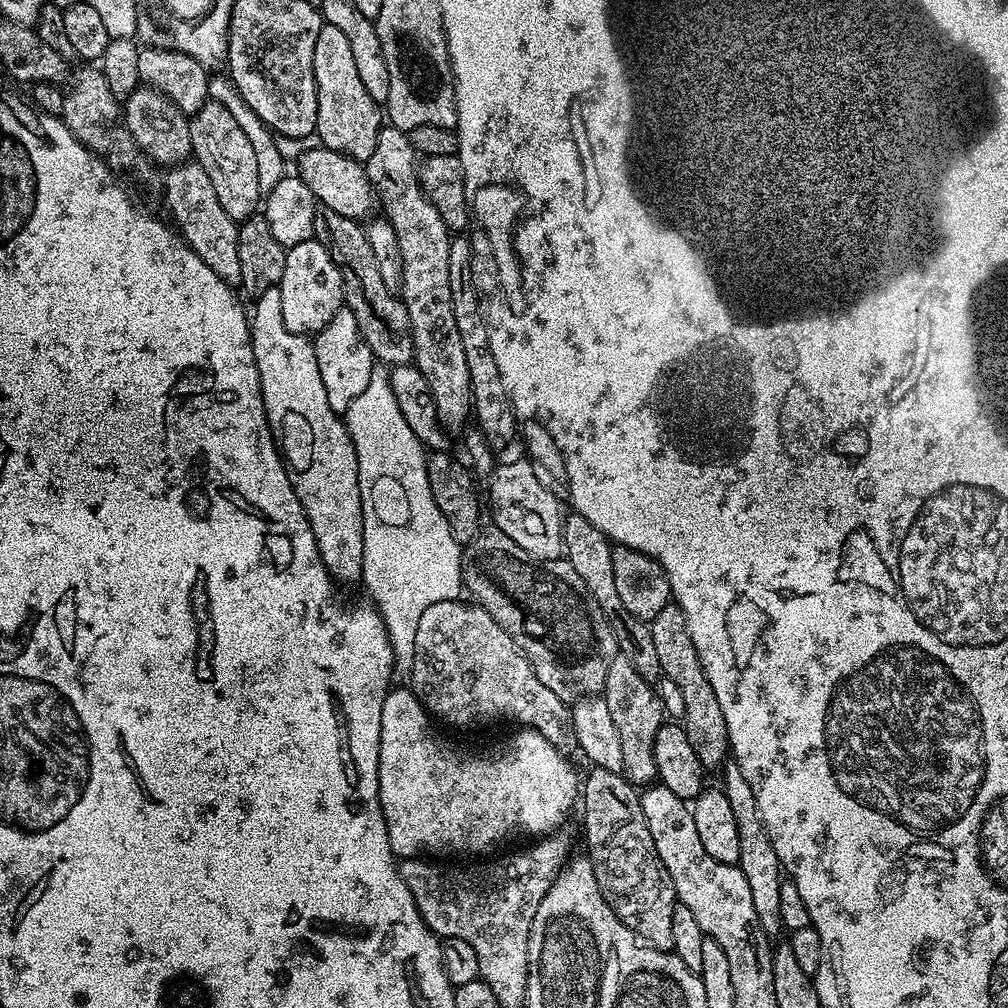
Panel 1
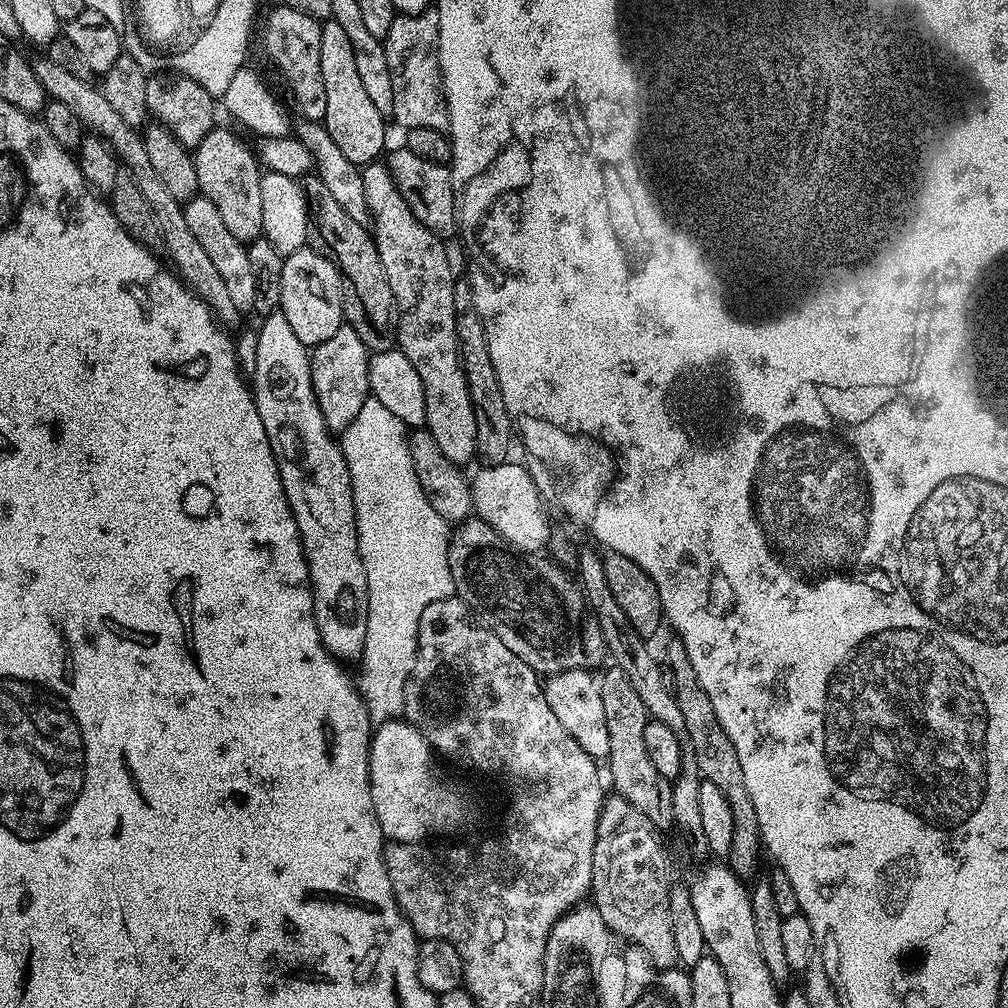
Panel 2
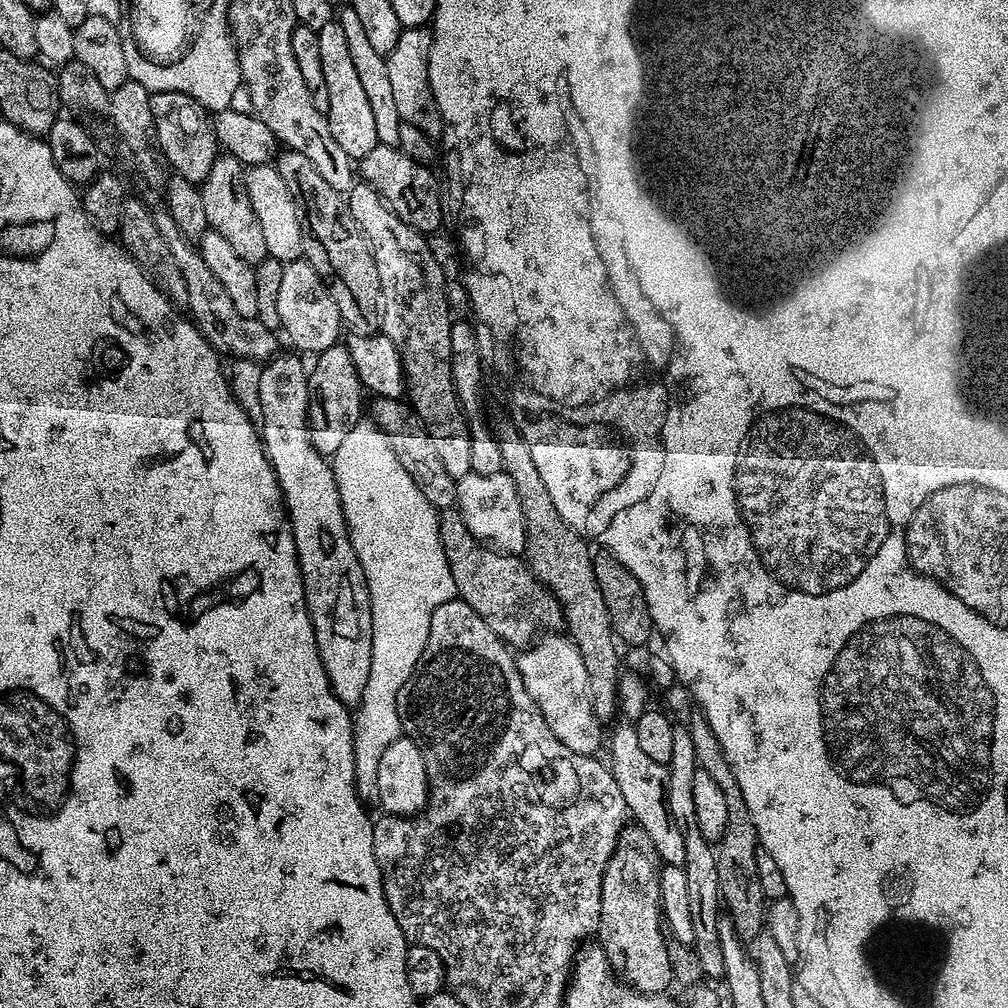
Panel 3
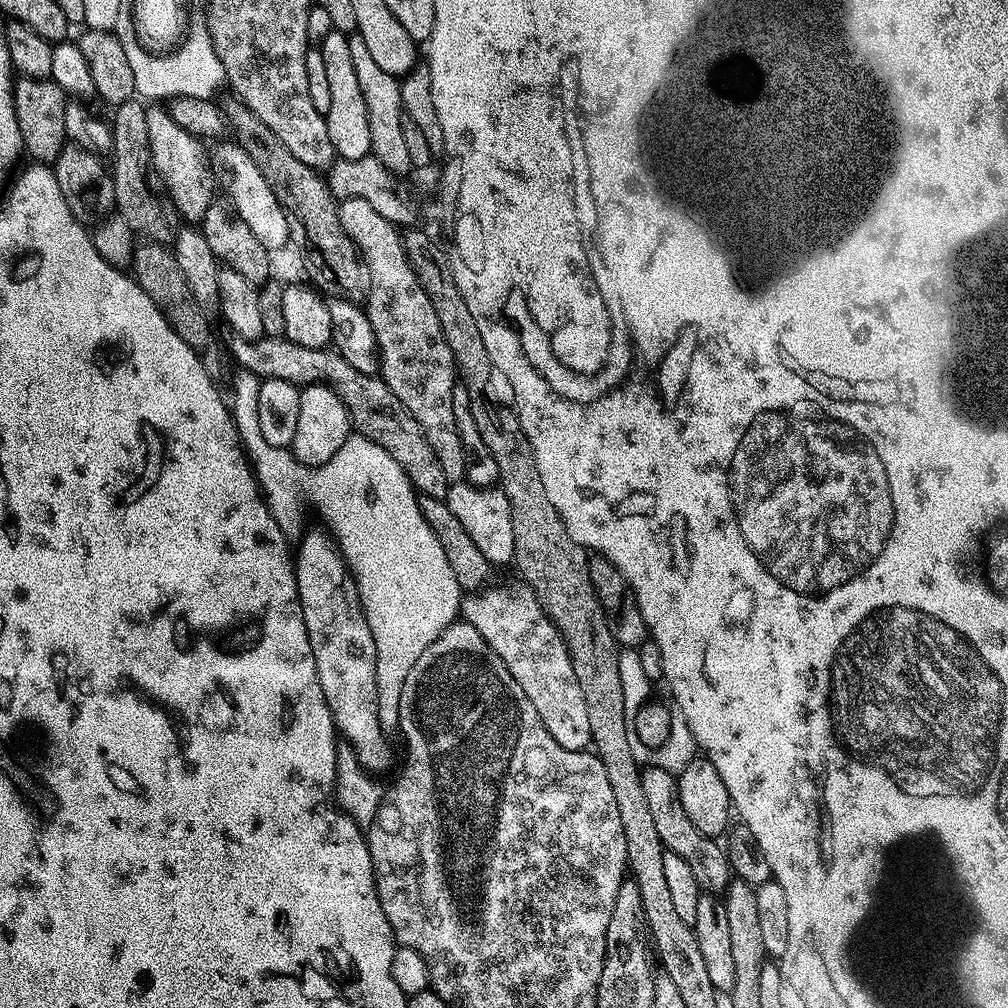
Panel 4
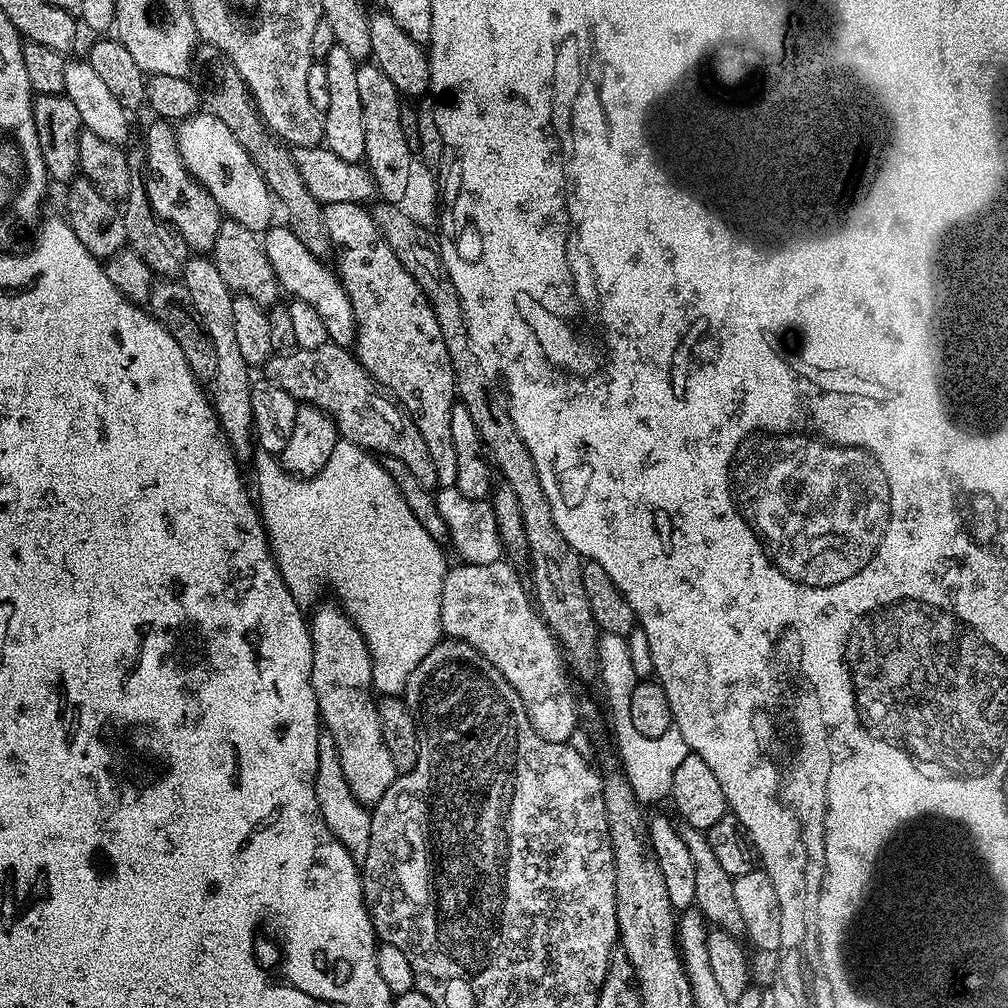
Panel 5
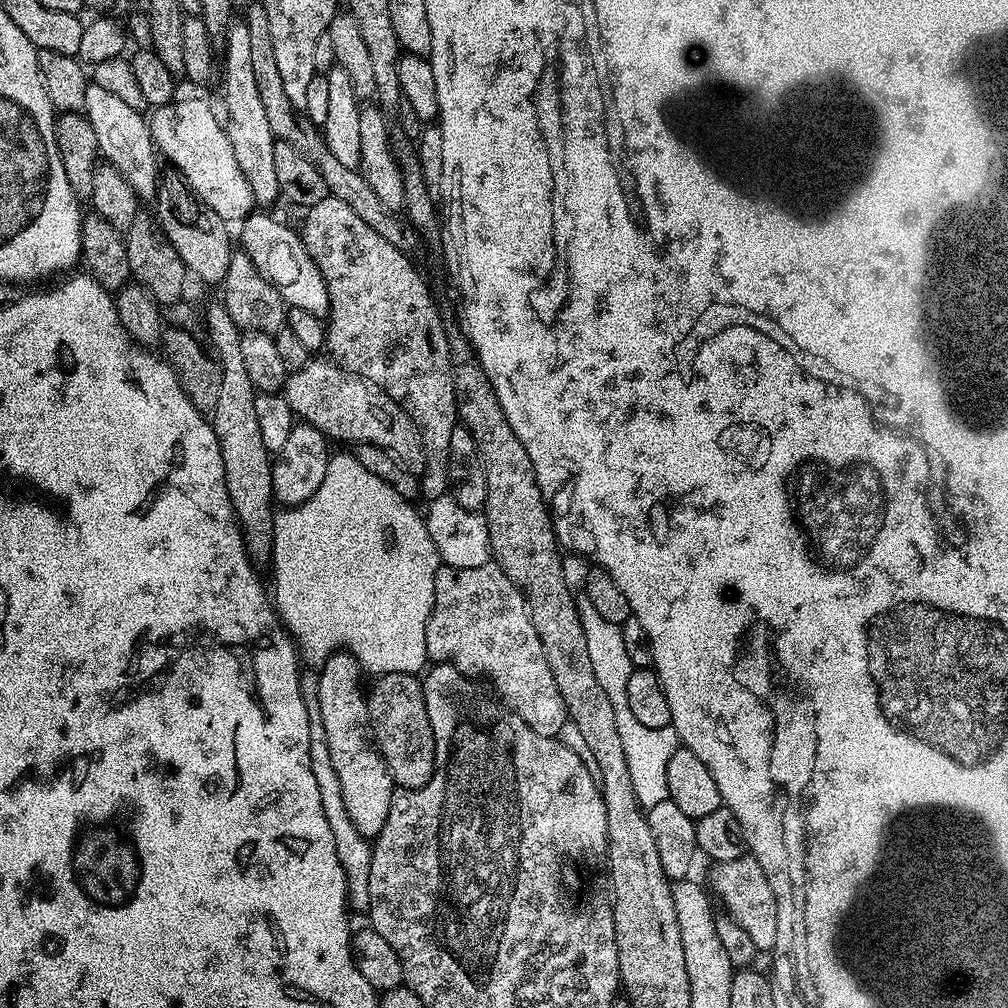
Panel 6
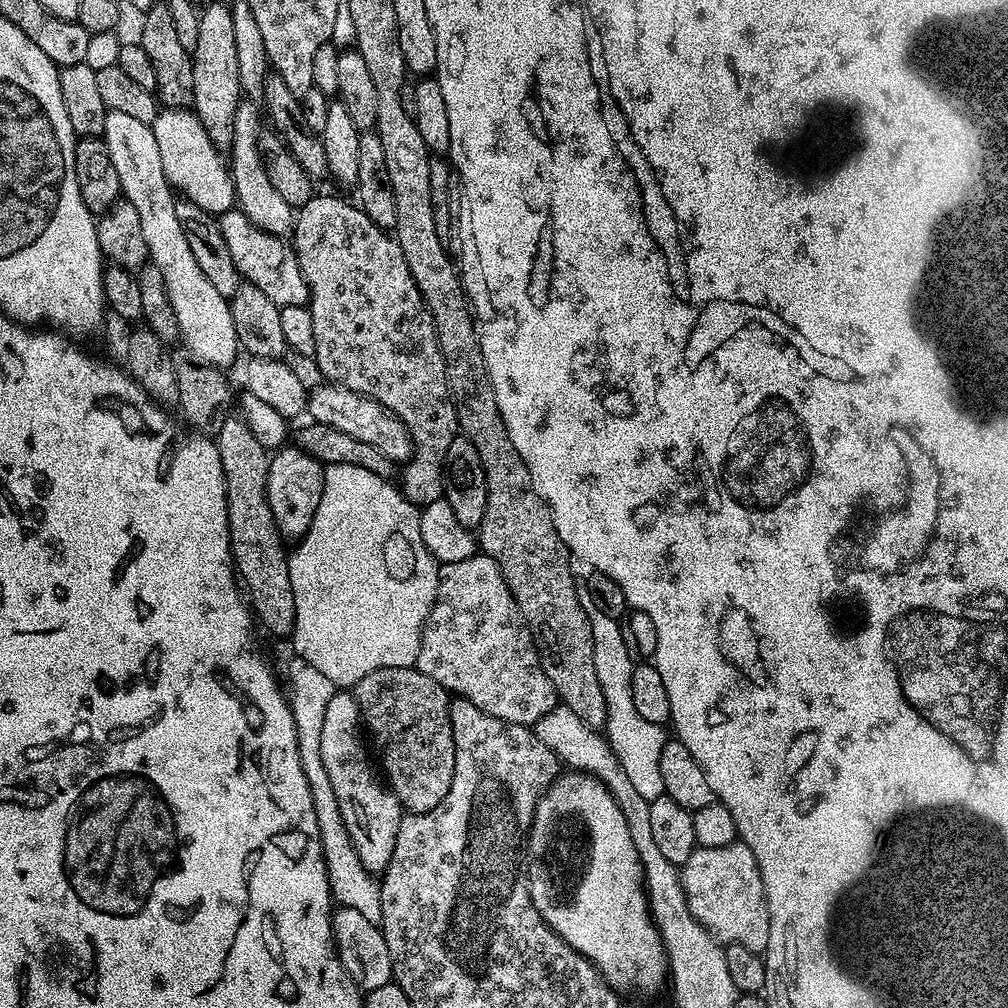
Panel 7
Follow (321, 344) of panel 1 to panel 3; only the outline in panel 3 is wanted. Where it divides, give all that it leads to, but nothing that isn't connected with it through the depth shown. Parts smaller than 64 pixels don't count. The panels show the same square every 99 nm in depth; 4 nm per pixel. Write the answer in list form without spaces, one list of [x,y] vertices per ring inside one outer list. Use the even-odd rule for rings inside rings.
[[[337,342],[315,360],[316,365],[313,368],[311,365],[308,372],[308,437],[317,457],[331,458],[342,446],[346,434],[361,420],[360,399],[366,396],[366,389],[360,384],[354,362],[350,362],[347,343]]]

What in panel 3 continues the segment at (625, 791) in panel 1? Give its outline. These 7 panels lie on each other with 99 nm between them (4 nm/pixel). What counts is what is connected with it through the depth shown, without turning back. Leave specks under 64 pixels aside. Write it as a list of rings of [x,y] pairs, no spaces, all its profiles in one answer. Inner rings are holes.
[[[628,826],[620,833],[618,842],[614,846],[614,854],[606,864],[602,878],[602,910],[598,943],[606,954],[610,966],[616,971],[617,977],[639,992],[667,993],[668,987],[674,984],[672,963],[668,953],[670,940],[666,935],[666,925],[660,910],[661,867],[660,855],[654,850],[654,842],[650,842],[646,830],[638,826]]]

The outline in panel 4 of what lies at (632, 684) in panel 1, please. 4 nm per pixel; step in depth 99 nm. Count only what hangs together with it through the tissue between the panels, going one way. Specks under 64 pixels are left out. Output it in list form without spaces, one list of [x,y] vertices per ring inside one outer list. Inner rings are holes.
[[[645,767],[640,774],[642,782],[642,794],[646,794],[646,806],[650,806],[650,815],[654,817],[654,827],[658,830],[658,838],[664,844],[665,849],[690,866],[694,870],[694,878],[700,884],[701,889],[711,890],[713,893],[723,893],[724,889],[730,883],[730,865],[728,863],[728,853],[723,847],[720,848],[713,837],[702,834],[686,818],[686,810],[682,810],[682,802],[678,798],[678,786],[676,785],[676,776],[671,772],[654,768]]]

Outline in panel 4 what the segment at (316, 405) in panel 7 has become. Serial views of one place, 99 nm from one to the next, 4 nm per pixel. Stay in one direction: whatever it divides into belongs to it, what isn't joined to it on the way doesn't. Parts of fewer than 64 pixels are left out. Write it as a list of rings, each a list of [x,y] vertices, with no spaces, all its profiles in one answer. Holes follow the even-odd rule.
[[[263,335],[258,340],[236,338],[233,341],[232,356],[237,360],[235,363],[239,367],[250,370],[256,376],[259,376],[261,380],[285,380],[297,386],[317,382],[329,384],[338,394],[338,398],[342,398],[348,416],[352,420],[353,429],[359,435],[370,438],[370,442],[376,442],[378,446],[382,446],[382,450],[386,450],[386,454],[390,454],[390,458],[394,458],[394,462],[398,462],[398,466],[402,466],[402,470],[408,475],[413,488],[416,489],[419,495],[438,498],[439,500],[447,497],[449,482],[446,474],[442,474],[442,466],[438,466],[438,458],[434,458],[434,450],[430,450],[430,442],[426,442],[418,422],[414,422],[414,418],[404,409],[402,402],[398,402],[398,398],[394,398],[390,386],[386,386],[379,375],[367,376],[358,370],[354,370],[354,366],[350,366],[350,362],[346,362],[346,358],[342,358],[331,347],[311,348],[310,346],[298,346],[284,336]]]

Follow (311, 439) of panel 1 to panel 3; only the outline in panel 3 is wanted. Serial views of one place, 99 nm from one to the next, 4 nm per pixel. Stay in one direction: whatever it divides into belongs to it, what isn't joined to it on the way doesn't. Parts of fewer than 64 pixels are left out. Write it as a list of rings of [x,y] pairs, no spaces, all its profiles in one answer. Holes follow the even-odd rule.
[[[277,354],[267,361],[262,367],[262,382],[258,385],[258,394],[262,402],[262,418],[258,422],[258,432],[264,441],[264,453],[268,456],[269,462],[277,471],[276,480],[280,483],[280,492],[284,495],[284,507],[287,511],[289,520],[292,521],[292,533],[294,534],[294,546],[296,547],[296,557],[298,558],[298,566],[302,574],[302,586],[304,587],[304,597],[306,598],[306,606],[310,614],[310,622],[314,626],[314,638],[318,646],[318,654],[322,658],[322,666],[326,670],[326,678],[330,682],[330,686],[334,690],[334,694],[340,701],[349,706],[359,705],[362,694],[366,690],[366,682],[370,682],[370,662],[372,661],[372,611],[370,610],[370,594],[366,586],[366,574],[362,570],[362,562],[358,562],[358,554],[354,554],[354,546],[350,542],[350,534],[346,526],[346,518],[344,511],[340,505],[340,495],[338,494],[338,486],[336,485],[336,475],[331,470],[324,472],[283,472],[283,468],[296,468],[299,464],[304,464],[308,459],[313,459],[312,443],[308,437],[308,372],[306,364],[304,364],[299,355],[283,356]]]

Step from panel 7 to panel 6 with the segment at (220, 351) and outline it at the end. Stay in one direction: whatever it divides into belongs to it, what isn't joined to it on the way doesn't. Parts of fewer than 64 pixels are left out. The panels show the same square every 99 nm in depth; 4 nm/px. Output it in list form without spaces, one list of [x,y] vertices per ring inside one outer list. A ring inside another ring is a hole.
[[[89,83],[86,90],[84,112],[90,126],[94,126],[101,157],[123,174],[141,201],[155,201],[158,195],[156,179],[160,176],[161,161],[158,159],[158,149],[152,141],[152,129],[145,113],[134,110],[134,106],[126,106],[126,102],[121,102],[116,95],[93,83]]]

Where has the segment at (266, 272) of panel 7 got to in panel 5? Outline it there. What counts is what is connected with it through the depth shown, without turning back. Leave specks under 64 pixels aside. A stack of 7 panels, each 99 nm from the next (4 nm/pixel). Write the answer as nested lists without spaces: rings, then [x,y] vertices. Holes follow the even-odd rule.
[[[269,227],[268,231],[263,233],[262,243],[281,289],[287,295],[289,292],[289,297],[310,302],[310,306],[318,310],[322,322],[326,322],[329,341],[337,344],[339,348],[351,349],[356,342],[354,310],[350,306],[350,298],[340,282],[339,275],[331,267],[328,269],[324,265],[327,263],[321,257],[310,254],[310,250],[306,250],[304,243],[293,234],[291,227],[276,227]]]

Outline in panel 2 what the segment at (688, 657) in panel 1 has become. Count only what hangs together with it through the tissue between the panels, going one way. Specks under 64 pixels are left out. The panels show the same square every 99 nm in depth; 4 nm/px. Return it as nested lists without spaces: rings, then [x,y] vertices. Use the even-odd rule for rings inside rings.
[[[672,638],[664,648],[664,656],[666,664],[668,659],[667,667],[670,669],[670,687],[676,694],[678,710],[682,710],[682,719],[685,720],[686,730],[690,734],[690,746],[694,746],[694,759],[698,761],[700,775],[703,779],[714,782],[714,786],[718,786],[718,790],[726,794],[726,802],[730,802],[730,814],[734,814],[734,838],[730,842],[730,850],[726,857],[727,867],[742,881],[751,881],[757,875],[756,855],[761,855],[762,845],[758,814],[754,814],[754,802],[750,802],[750,794],[746,790],[742,762],[738,762],[734,742],[730,742],[726,730],[722,730],[722,722],[718,722],[718,714],[714,714],[714,705],[710,703],[706,690],[702,690],[702,682],[698,682],[698,674],[694,674],[690,658],[686,658],[686,646],[682,646],[678,638]]]

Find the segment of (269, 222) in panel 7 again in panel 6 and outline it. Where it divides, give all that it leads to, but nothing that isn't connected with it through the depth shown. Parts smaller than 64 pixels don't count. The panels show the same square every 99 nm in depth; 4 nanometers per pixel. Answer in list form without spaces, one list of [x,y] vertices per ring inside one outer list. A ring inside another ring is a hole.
[[[233,19],[228,25],[227,40],[228,46],[222,50],[224,104],[228,107],[226,131],[230,138],[230,146],[234,146],[234,159],[238,161],[242,174],[246,174],[246,182],[250,182],[253,201],[257,205],[268,206],[264,204],[272,204],[281,199],[278,174],[274,171],[274,146],[277,139],[270,130],[270,121],[266,118],[262,97],[258,95],[258,82],[254,78],[250,59],[250,30],[243,19]]]

